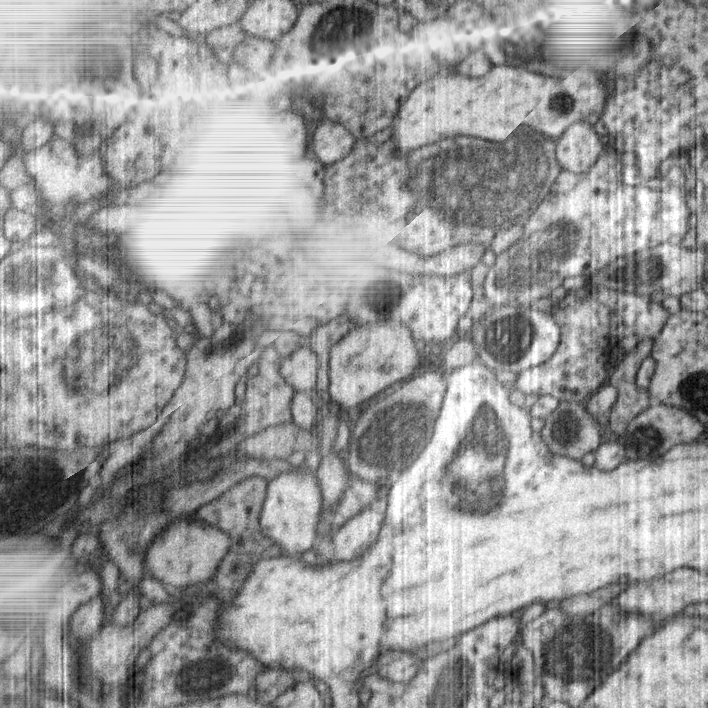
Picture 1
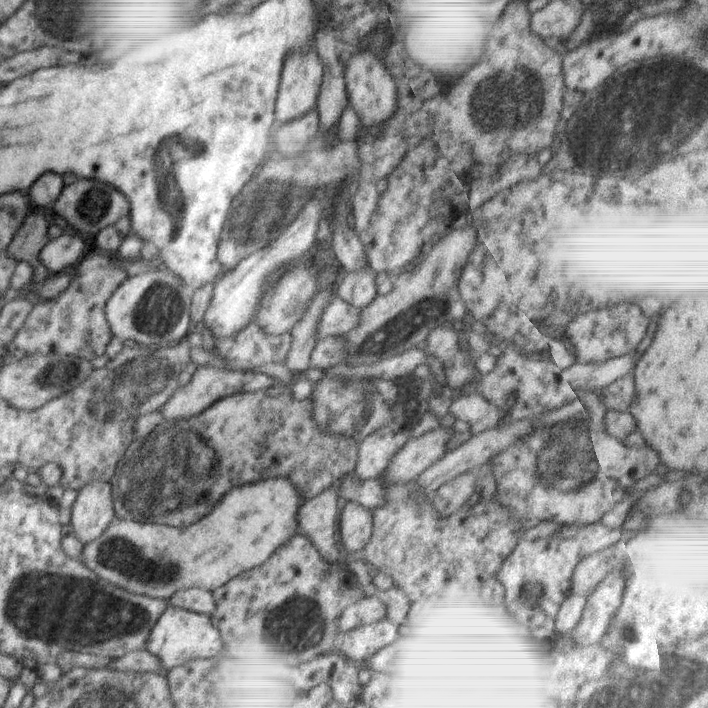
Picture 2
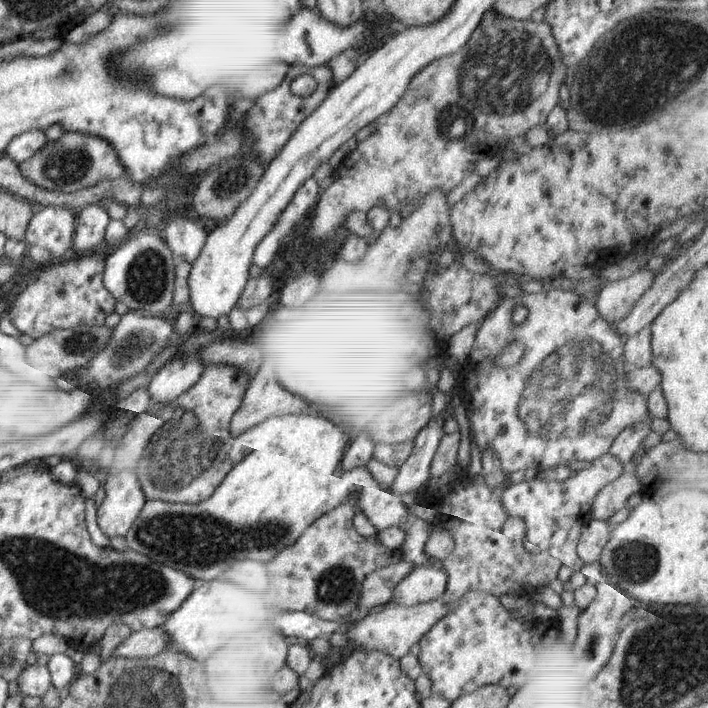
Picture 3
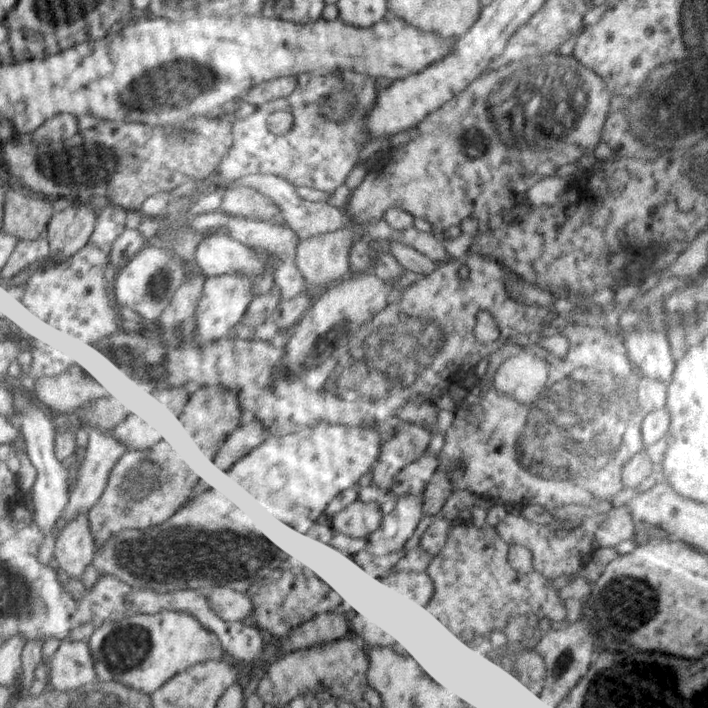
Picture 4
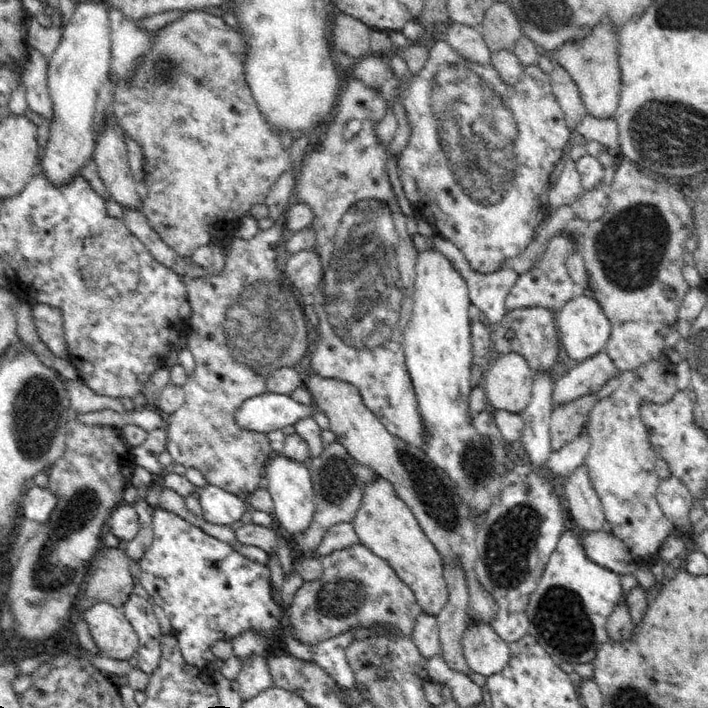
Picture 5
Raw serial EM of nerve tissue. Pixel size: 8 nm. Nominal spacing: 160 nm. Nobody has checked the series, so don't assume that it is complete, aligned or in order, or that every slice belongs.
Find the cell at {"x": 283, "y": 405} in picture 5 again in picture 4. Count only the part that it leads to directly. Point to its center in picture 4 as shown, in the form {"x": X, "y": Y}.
{"x": 218, "y": 254}

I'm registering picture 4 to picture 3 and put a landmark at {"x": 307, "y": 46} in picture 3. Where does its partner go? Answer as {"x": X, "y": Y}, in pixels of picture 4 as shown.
{"x": 335, "y": 63}

